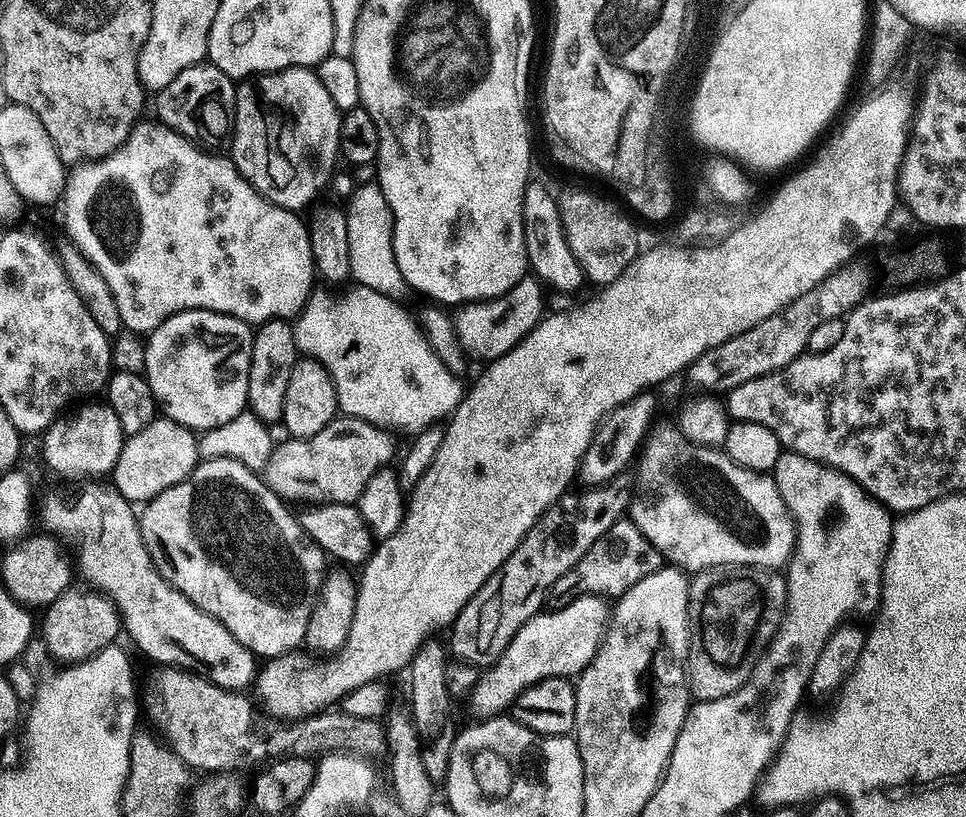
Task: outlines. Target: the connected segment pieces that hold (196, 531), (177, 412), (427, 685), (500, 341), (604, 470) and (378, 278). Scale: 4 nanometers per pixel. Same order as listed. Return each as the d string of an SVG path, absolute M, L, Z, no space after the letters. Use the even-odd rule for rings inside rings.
M214 458L213 460L200 460L195 470L190 473L185 480L170 486L162 494L158 494L153 500L147 501L143 505L144 513L139 513L140 533L144 539L144 545L152 560L156 564L157 570L162 574L162 578L168 581L176 591L181 592L186 599L194 602L206 614L210 614L238 642L243 648L252 651L252 655L257 658L271 658L273 656L283 656L286 652L299 649L304 644L306 626L310 622L310 614L316 606L320 594L320 586L324 582L326 567L326 553L324 549L318 547L308 535L304 533L299 519L294 515L287 503L281 500L271 488L267 487L263 479L258 478L257 473L252 472L246 466L242 466L234 458Z
M205 308L174 314L147 333L142 375L163 415L187 428L207 430L245 411L252 334L245 321Z
M429 638L421 644L420 649L414 654L406 675L412 679L412 712L410 719L415 727L417 736L422 745L422 766L426 766L426 774L434 778L447 777L450 766L452 744L456 740L457 725L452 725L453 697L448 694L446 682L446 666L450 663L449 657L444 657L444 648L436 641Z
M525 278L503 296L492 296L488 300L473 300L459 305L454 312L454 323L465 353L472 358L477 356L483 362L491 362L522 342L522 338L526 338L526 334L530 334L532 327L539 324L545 315L543 291L545 289L539 279Z
M645 390L633 400L628 400L604 417L603 424L596 429L596 435L592 438L592 444L584 452L578 465L578 476L585 485L599 486L614 479L615 476L623 473L633 463L638 449L643 445L645 436L650 431L648 419L656 408L656 400L652 397L651 391ZM628 464L628 467L626 467Z
M375 182L357 183L347 200L346 235L350 242L351 279L370 290L378 290L378 294L386 294L391 300L403 301L404 295L409 295L410 289L406 278L402 278L402 270L398 270L398 262L394 258L392 211L386 202L386 194L382 194L380 185Z

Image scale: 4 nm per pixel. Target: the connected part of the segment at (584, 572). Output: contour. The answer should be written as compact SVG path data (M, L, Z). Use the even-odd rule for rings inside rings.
M621 518L614 522L604 534L578 558L578 562L548 592L547 599L555 607L565 608L577 596L603 596L605 598L618 598L634 582L642 582L646 574L654 574L662 566L660 552L646 537L631 519Z

